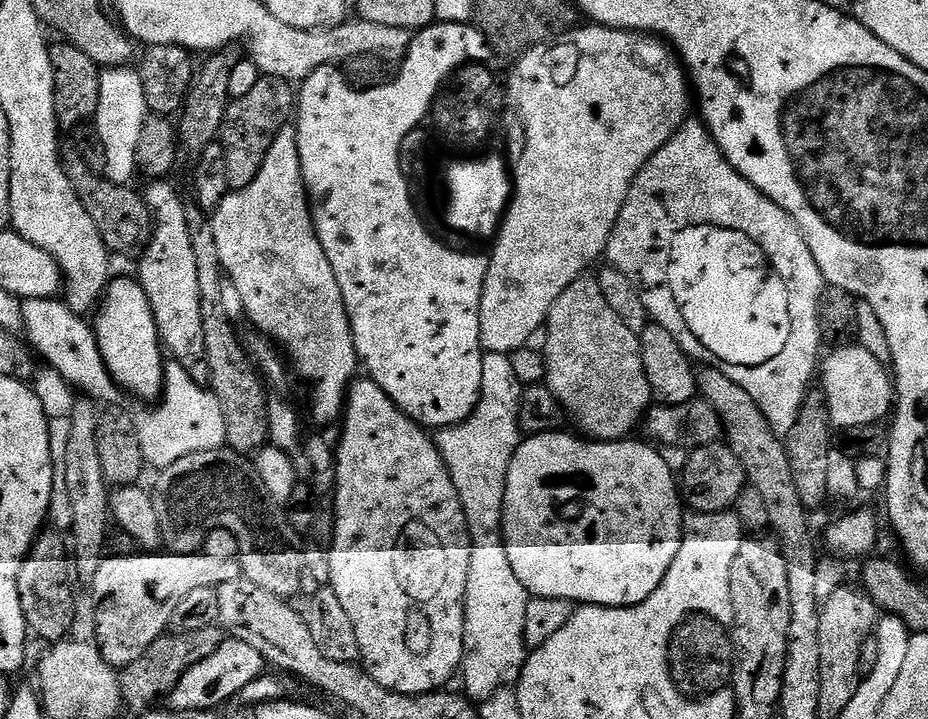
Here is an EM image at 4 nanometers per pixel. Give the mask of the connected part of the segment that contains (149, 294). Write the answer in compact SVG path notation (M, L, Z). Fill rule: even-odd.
M160 178L148 189L143 189L144 201L154 213L154 227L152 237L142 249L144 257L140 260L140 273L138 279L142 290L146 290L146 298L152 307L152 313L156 319L156 329L160 335L163 347L167 355L175 363L185 368L190 375L201 382L207 381L208 362L204 359L206 354L206 334L202 330L202 298L198 294L198 265L194 259L194 249L190 243L190 230L186 227L186 214L184 213L185 201L180 201L176 188L167 179Z

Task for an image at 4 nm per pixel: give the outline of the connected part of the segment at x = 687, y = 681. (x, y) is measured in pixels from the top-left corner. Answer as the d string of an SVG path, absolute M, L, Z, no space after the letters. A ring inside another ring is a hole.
M692 614L679 621L672 629L668 642L668 668L672 671L672 680L676 683L676 690L683 692L689 698L703 698L713 692L722 692L729 687L732 679L732 638L727 627L724 628L712 616Z

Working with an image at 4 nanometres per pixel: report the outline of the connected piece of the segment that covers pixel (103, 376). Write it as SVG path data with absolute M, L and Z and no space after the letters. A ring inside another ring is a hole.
M34 298L21 303L20 318L27 343L35 350L39 359L46 362L47 367L58 370L58 374L62 374L62 378L66 378L73 389L85 388L89 392L85 393L93 401L115 401L112 399L118 393L118 385L108 373L106 362L98 350L93 325L89 321L87 324L84 321L87 319L81 313L70 310L60 298Z

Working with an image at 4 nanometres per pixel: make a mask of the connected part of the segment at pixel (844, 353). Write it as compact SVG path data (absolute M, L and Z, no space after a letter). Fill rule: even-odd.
M844 346L833 347L836 349L822 360L822 391L833 429L851 430L858 426L881 423L885 419L883 416L887 417L894 408L894 380L889 369L880 364L878 358L870 354L870 350L859 346L840 347Z

